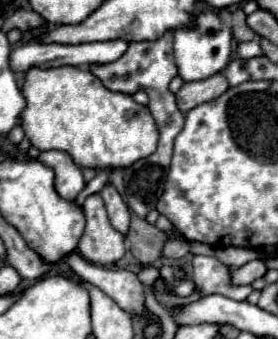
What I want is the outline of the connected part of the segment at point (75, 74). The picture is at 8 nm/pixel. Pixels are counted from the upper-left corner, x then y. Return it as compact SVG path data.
M31 67L25 73L23 97L27 101L21 111L21 127L25 129L25 137L39 151L59 149L67 151L79 167L129 167L139 159L149 157L155 151L159 131L151 111L145 105L133 101L131 95L109 91L91 71L79 67L55 67L55 69L39 69Z

